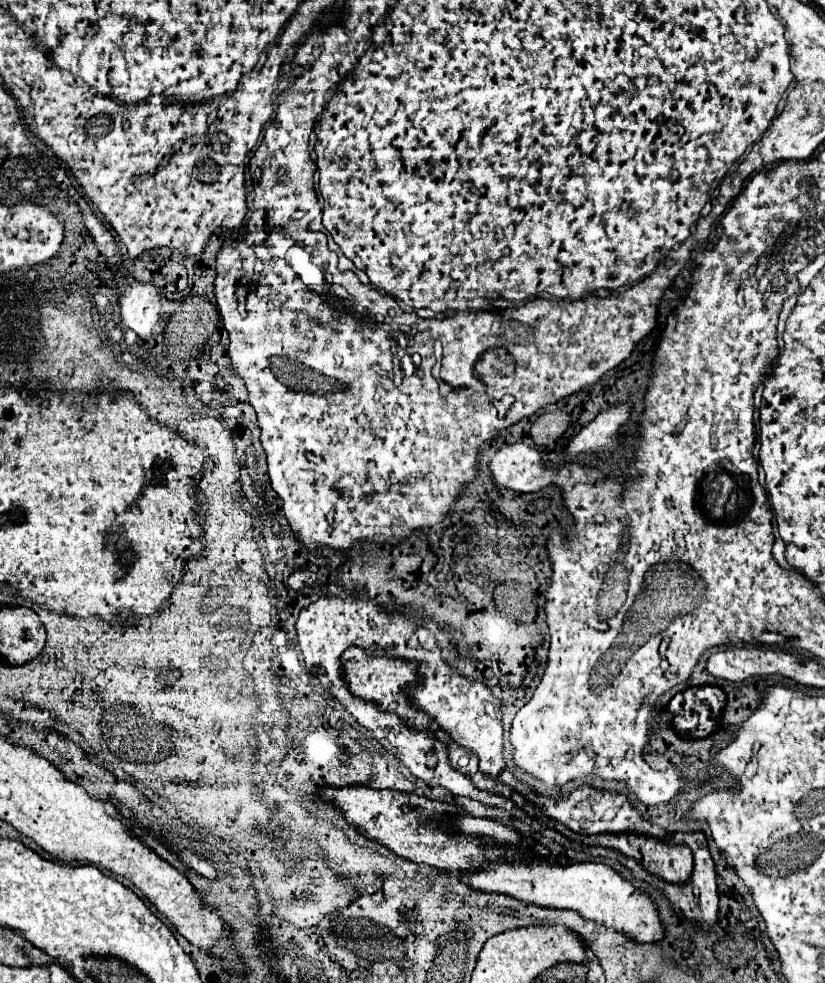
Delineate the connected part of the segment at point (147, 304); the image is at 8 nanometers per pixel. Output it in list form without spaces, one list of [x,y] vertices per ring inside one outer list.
[[[133,281],[129,291],[121,295],[123,325],[139,337],[149,337],[161,315],[161,287],[155,283]]]

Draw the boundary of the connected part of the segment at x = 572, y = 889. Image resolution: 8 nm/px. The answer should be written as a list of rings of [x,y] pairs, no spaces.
[[[573,863],[573,867],[493,867],[493,871],[473,871],[473,875],[461,875],[461,881],[473,889],[505,893],[523,903],[535,903],[553,909],[573,909],[585,919],[625,931],[625,935],[631,935],[631,939],[637,939],[639,943],[655,943],[665,937],[665,925],[661,923],[657,905],[651,895],[635,889],[631,881],[623,879],[615,869],[603,863]]]

